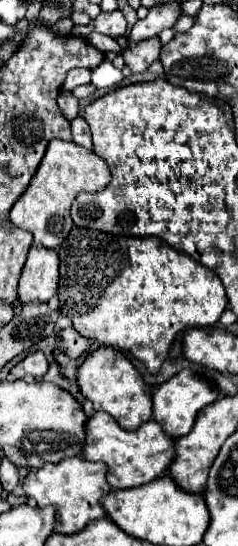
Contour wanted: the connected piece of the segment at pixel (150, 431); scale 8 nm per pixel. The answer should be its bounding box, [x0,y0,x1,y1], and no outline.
[84,411,174,489]

